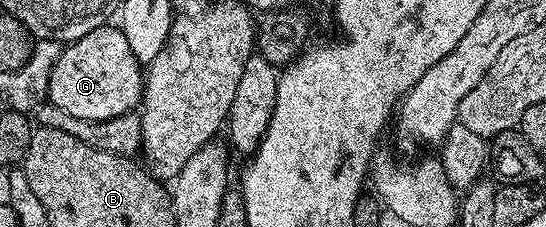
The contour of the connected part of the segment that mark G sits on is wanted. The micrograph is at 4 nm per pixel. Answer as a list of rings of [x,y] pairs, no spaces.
[[[103,25],[67,43],[51,71],[48,102],[88,121],[129,115],[142,102],[144,67],[128,49],[121,26]]]

